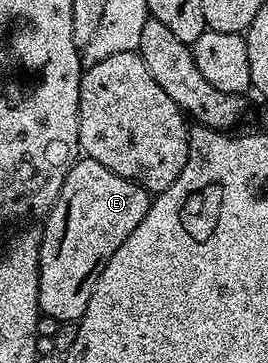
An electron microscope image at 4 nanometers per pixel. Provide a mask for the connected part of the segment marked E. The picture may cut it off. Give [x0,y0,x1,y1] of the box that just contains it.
[39,156,152,324]

